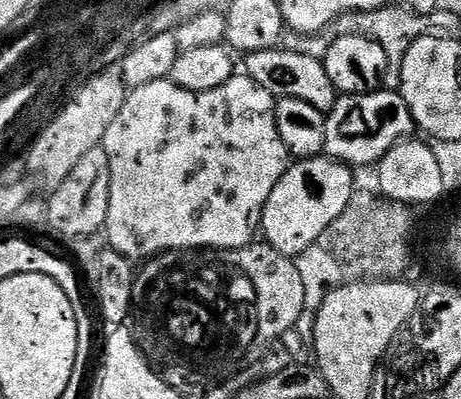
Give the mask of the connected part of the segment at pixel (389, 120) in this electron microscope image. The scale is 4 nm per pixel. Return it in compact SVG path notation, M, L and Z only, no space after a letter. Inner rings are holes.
M380 88L373 93L344 93L336 96L335 106L325 115L325 147L323 153L333 157L344 165L358 167L358 165L378 166L379 160L388 153L399 141L406 141L412 136L411 129L416 128L415 120L411 117L405 99L398 92L390 93Z

